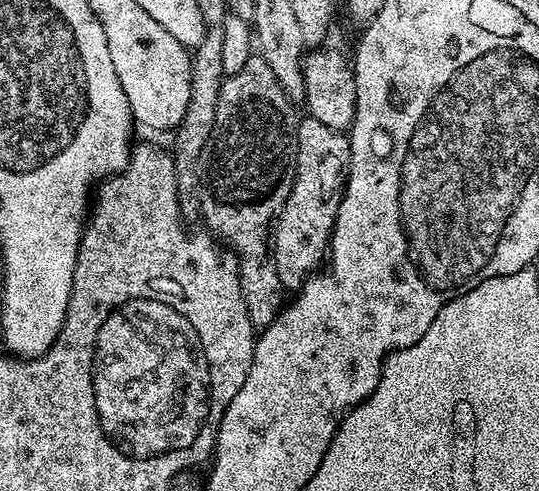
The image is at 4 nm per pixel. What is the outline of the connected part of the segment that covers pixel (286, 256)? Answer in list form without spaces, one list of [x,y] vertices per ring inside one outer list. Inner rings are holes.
[[[303,118],[298,125],[298,152],[292,193],[288,193],[288,201],[278,214],[272,236],[276,273],[280,273],[280,281],[287,292],[297,292],[308,276],[323,266],[330,250],[330,238],[346,190],[346,173],[349,169],[349,138],[336,129],[328,129],[328,125],[321,121]]]

